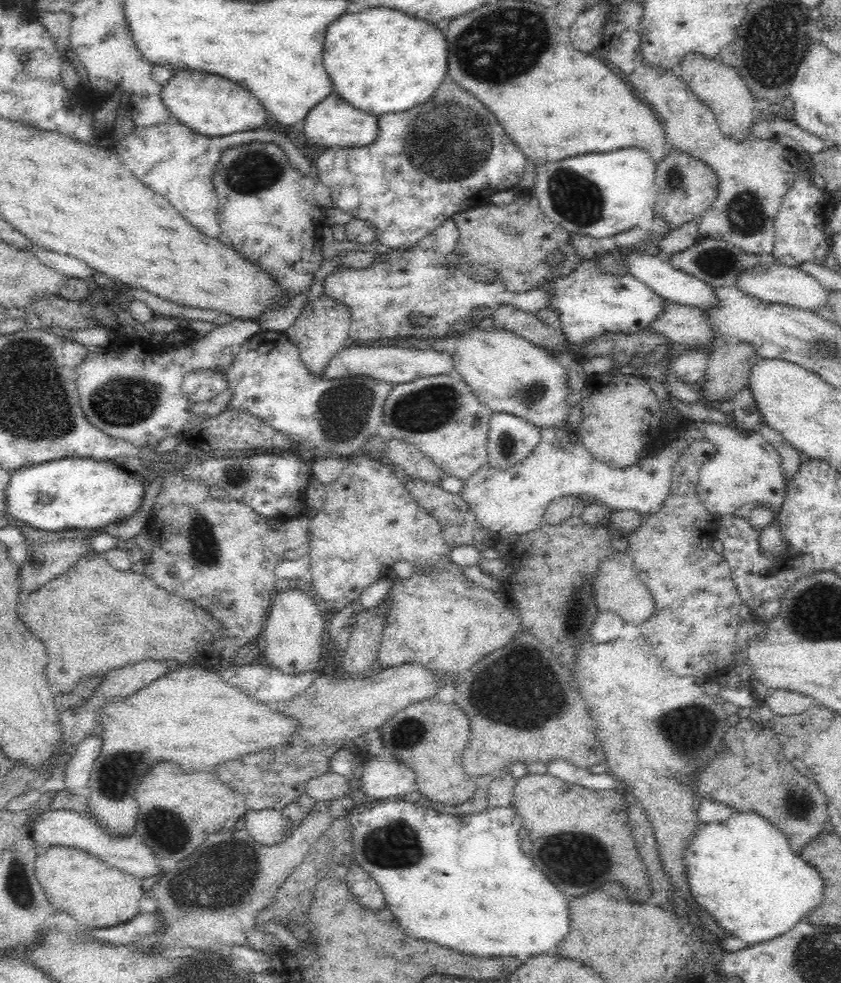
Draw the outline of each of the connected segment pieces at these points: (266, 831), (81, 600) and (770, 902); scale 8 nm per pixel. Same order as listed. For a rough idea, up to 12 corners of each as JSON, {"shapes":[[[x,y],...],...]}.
{"shapes":[[[247,811],[245,830],[260,844],[282,841],[282,811]],[[88,551],[20,620],[62,694],[150,658],[197,666],[219,621]],[[756,812],[700,824],[691,897],[747,945],[784,936],[823,880]]]}

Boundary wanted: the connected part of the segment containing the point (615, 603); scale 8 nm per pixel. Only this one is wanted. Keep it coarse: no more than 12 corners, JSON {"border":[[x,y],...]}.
{"border":[[614,550],[594,578],[598,610],[638,626],[656,601],[627,551]]}

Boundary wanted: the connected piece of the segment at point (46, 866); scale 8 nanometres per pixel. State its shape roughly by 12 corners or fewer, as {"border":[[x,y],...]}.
{"border":[[50,845],[36,876],[86,928],[132,920],[141,879]]}

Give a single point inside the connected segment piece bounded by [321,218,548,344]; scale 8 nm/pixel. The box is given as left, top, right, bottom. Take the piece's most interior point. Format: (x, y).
(415, 293)

